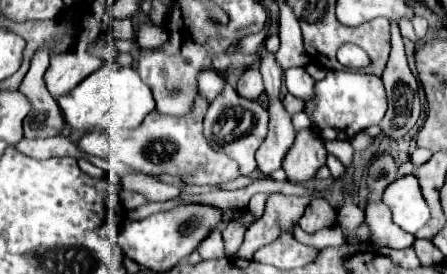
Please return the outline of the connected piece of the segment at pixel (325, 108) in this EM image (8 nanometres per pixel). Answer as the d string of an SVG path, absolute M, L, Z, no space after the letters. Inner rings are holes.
M329 70L327 76L315 84L315 96L305 102L305 114L311 120L311 132L323 140L351 140L361 130L379 124L387 110L387 98L381 78L345 72L345 70Z

